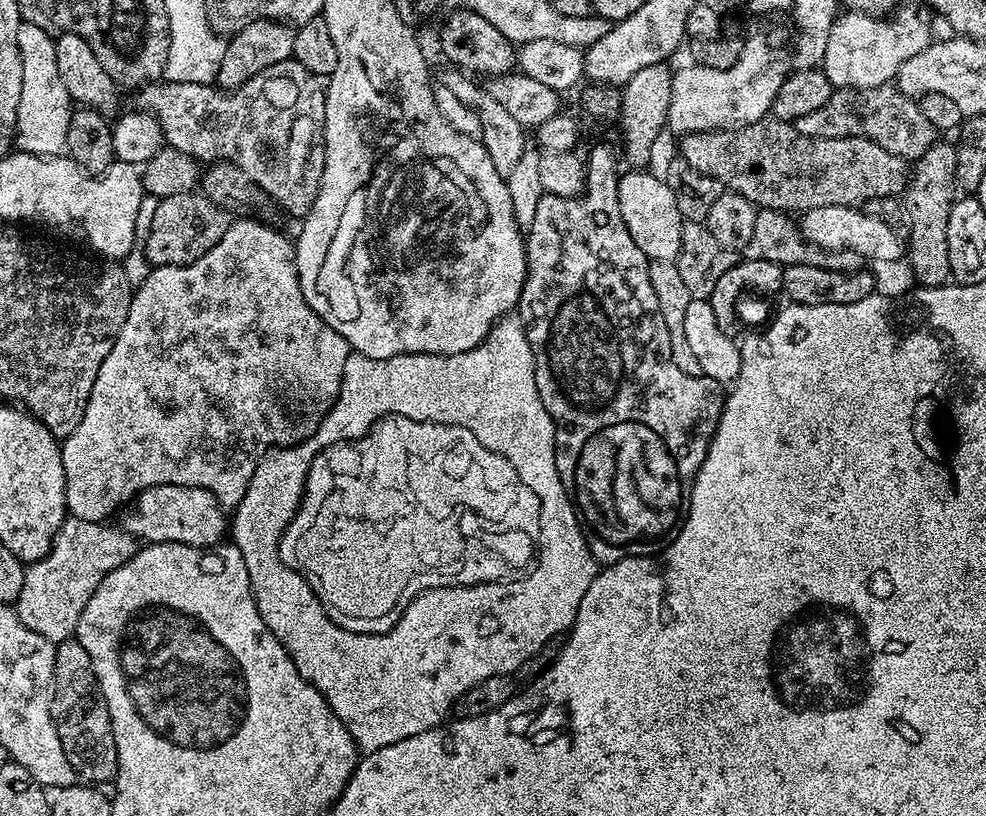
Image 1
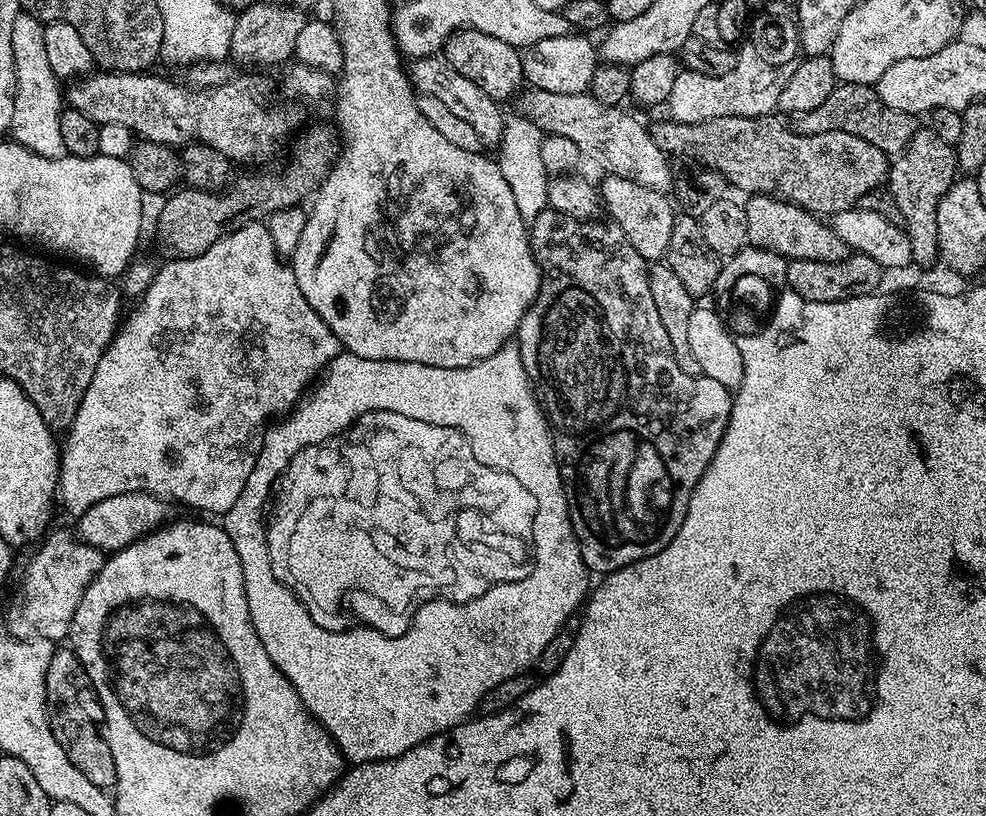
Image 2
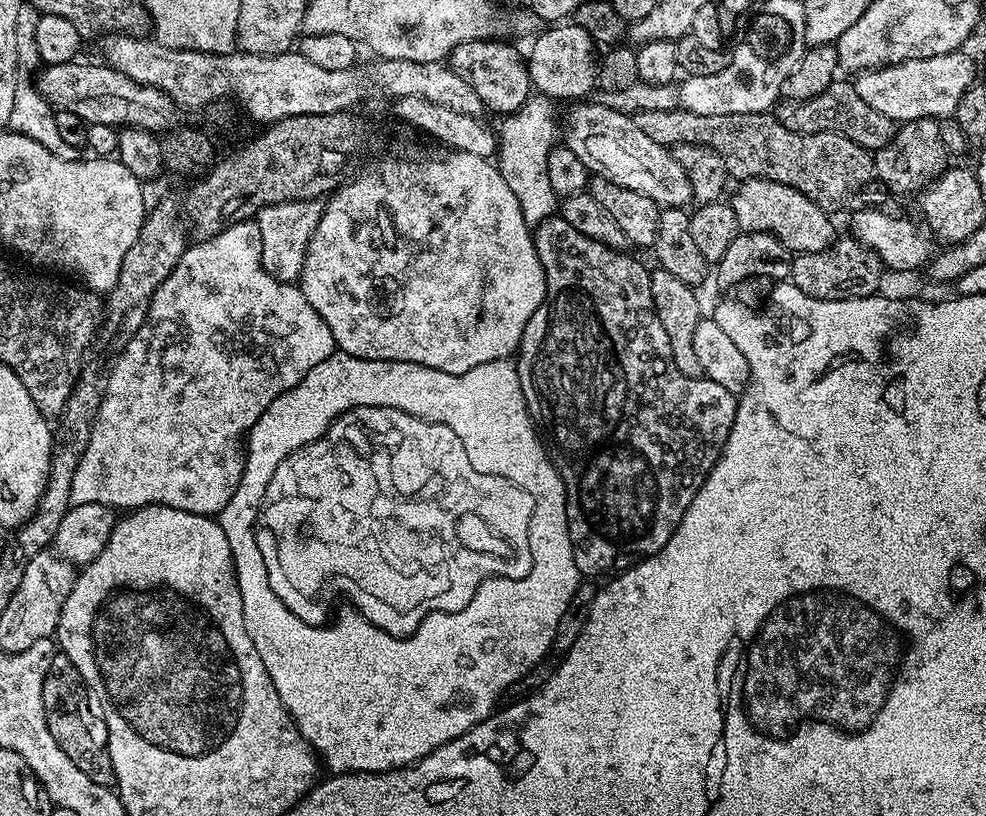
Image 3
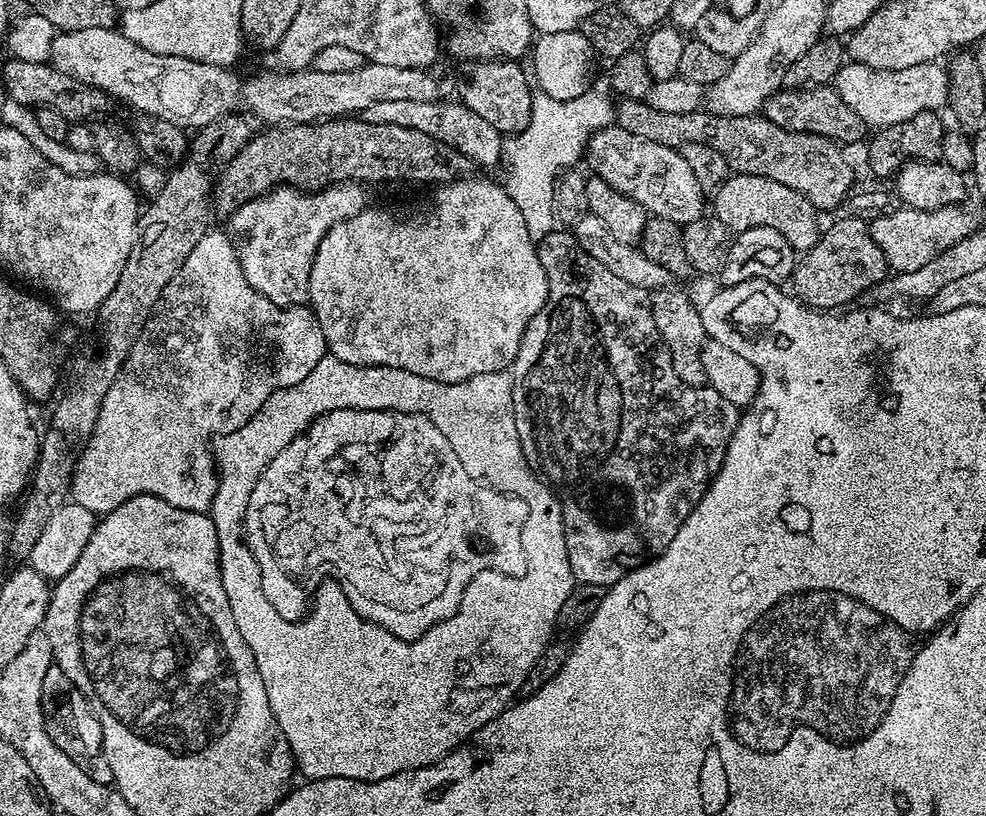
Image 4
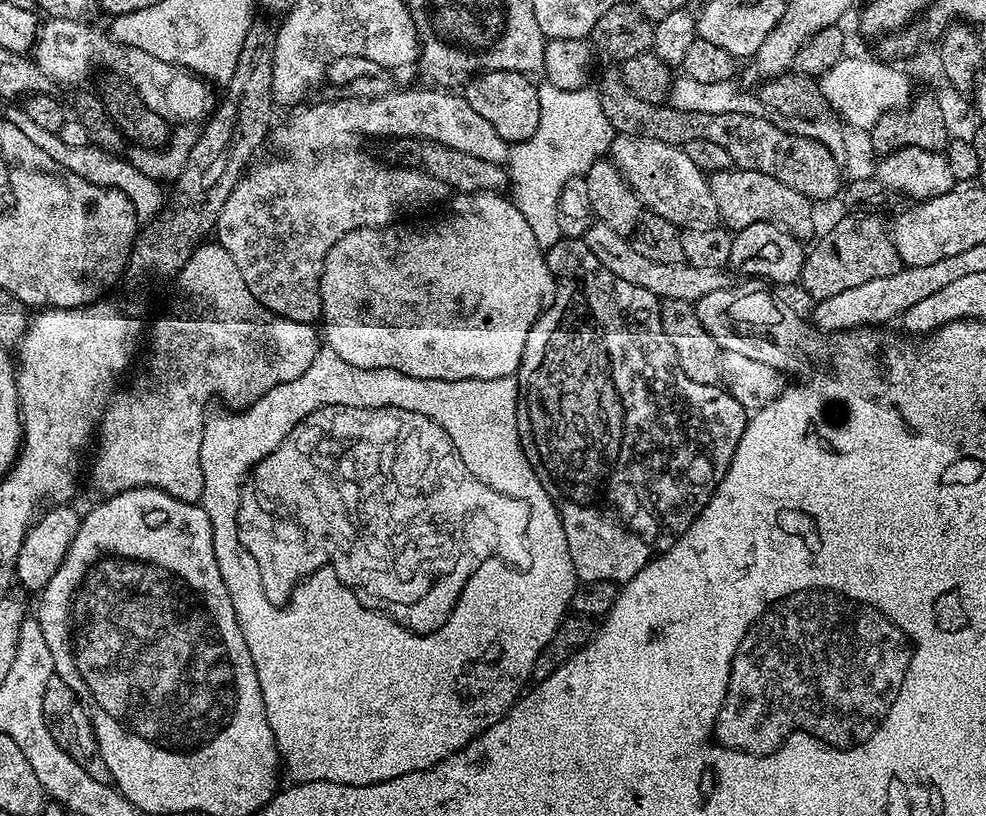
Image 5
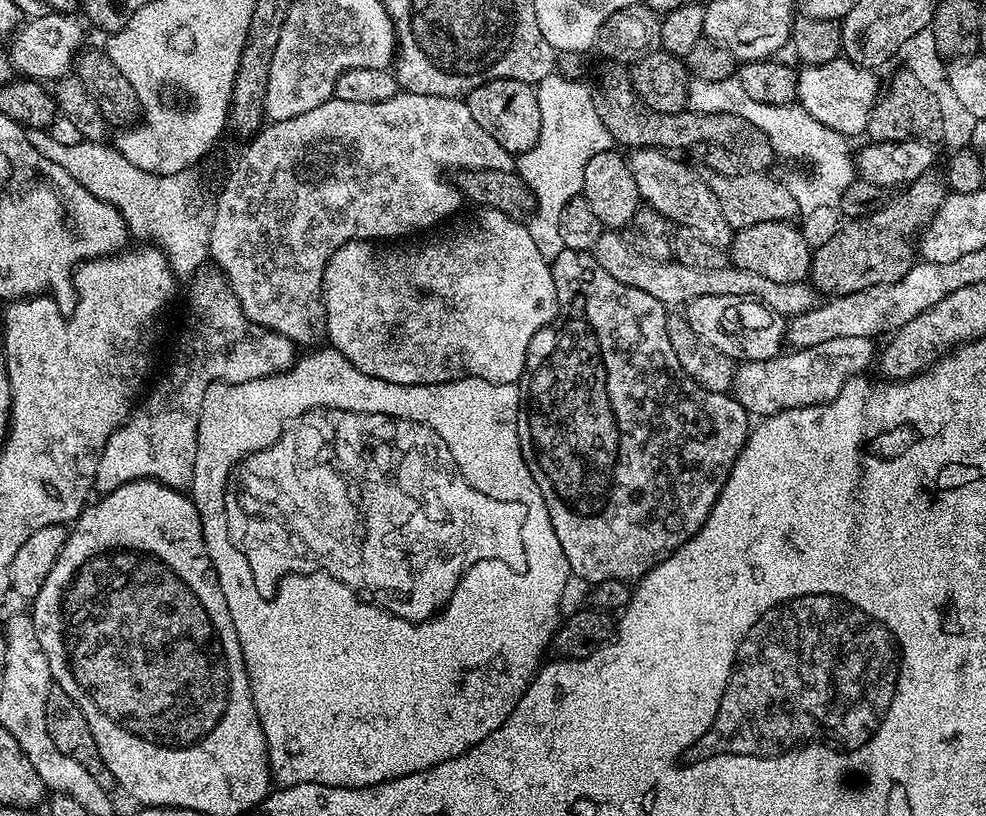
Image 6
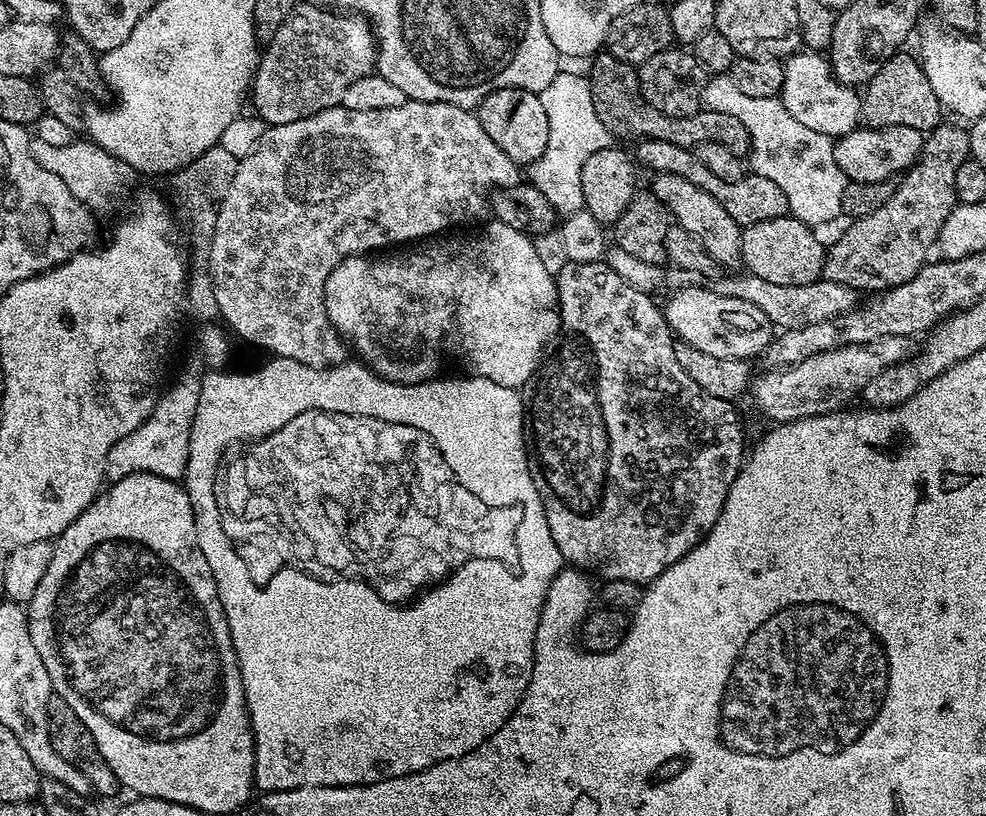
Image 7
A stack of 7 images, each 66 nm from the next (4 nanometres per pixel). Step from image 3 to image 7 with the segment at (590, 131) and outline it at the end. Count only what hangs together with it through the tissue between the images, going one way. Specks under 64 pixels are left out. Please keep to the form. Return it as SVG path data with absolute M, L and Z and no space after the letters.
M661 172L653 180L656 181L650 185L650 191L668 208L669 217L694 234L694 238L698 238L698 242L702 242L705 250L715 258L717 265L741 263L741 225L736 224L726 210L722 210L722 202L718 202L718 198L706 194L706 190L694 186L694 182L686 182L686 178L678 178L674 174Z

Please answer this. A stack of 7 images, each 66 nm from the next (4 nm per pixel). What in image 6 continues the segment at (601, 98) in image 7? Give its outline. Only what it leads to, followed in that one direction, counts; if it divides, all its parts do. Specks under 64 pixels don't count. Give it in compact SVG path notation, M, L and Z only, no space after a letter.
M607 60L600 62L601 66L592 81L592 97L594 98L594 110L601 119L606 130L610 131L613 143L628 146L630 150L638 148L657 148L660 151L679 152L678 150L690 150L694 145L713 144L730 150L739 159L741 165L748 170L768 170L774 161L774 153L769 144L769 139L758 127L751 125L743 118L733 114L700 114L689 109L676 111L674 114L652 110L637 97L632 84L632 75L629 67L616 61Z

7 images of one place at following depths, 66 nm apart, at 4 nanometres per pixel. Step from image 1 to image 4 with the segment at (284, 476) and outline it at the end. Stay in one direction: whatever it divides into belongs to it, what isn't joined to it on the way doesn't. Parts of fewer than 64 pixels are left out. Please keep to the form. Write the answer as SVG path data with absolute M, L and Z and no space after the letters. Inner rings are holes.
M325 354L302 382L290 388L279 388L272 394L262 410L246 422L246 426L216 438L214 459L220 482L210 515L218 534L223 589L226 590L234 620L238 622L238 630L242 638L246 638L246 646L250 646L254 662L258 662L258 674L262 674L274 718L292 750L295 767L304 778L381 780L436 764L517 699L531 668L553 643L552 631L556 628L556 619L574 583L570 554L564 547L564 510L558 506L557 493L537 475L531 463L528 465L524 461L525 449L514 415L516 407L512 381L511 371L505 370L478 374L457 384L447 384L410 374L410 370L351 364L342 362L337 356ZM343 408L415 412L427 416L456 447L468 473L501 492L510 492L529 501L530 570L523 576L508 576L495 568L482 570L470 586L466 586L459 610L448 620L435 624L417 640L399 640L393 632L358 615L351 606L345 607L345 612L318 613L316 624L308 624L307 619L282 618L282 614L270 606L266 594L262 592L258 558L254 558L250 546L244 541L244 519L250 506L250 496L262 470L266 470L266 466L270 466L270 462L274 462L274 458L278 458L278 454L282 454L294 438L301 436L322 414Z

